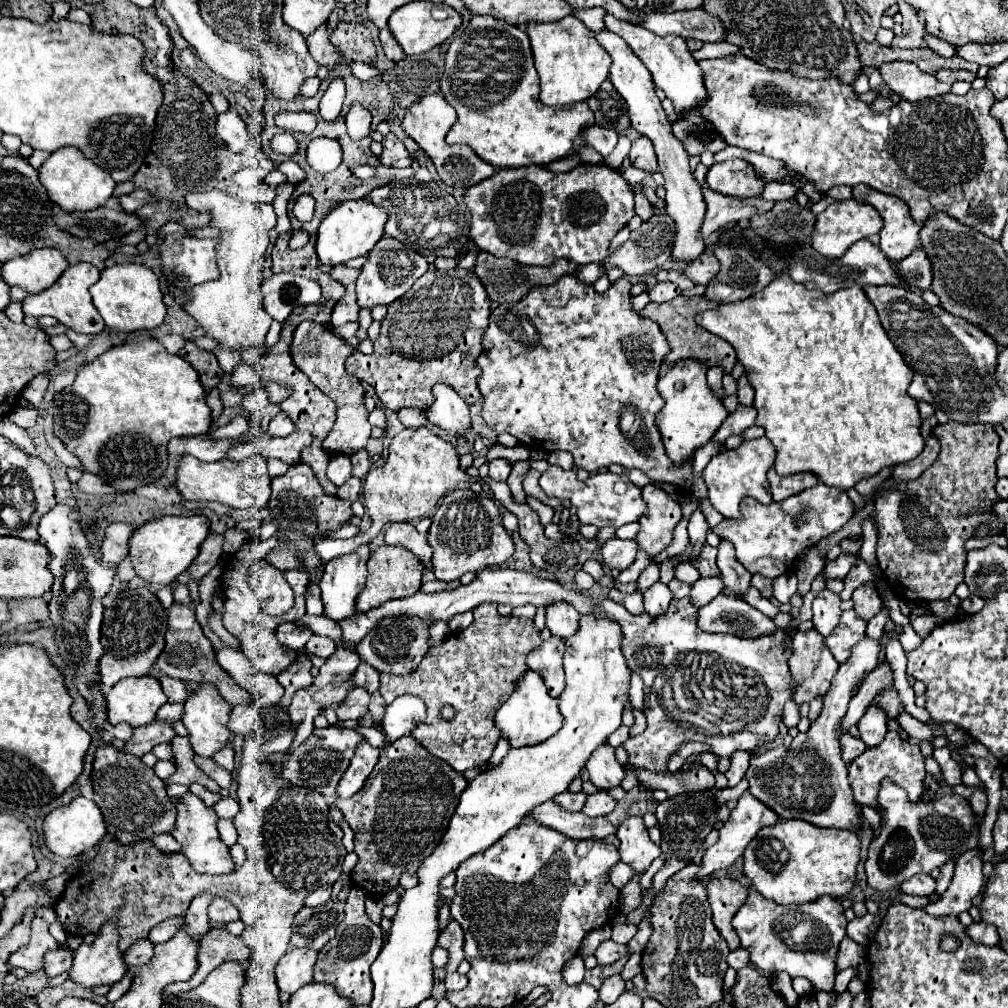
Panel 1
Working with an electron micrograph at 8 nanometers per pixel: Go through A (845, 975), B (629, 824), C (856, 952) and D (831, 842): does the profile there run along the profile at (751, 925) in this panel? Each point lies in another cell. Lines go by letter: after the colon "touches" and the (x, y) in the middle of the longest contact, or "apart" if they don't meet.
A: touches (834, 980)
B: apart
C: touches (836, 953)
D: touches (792, 903)

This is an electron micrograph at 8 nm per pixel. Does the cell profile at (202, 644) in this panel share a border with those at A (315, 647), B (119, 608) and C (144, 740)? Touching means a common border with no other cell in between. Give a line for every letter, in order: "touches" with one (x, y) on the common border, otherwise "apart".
A: apart
B: touches (164, 638)
C: apart

